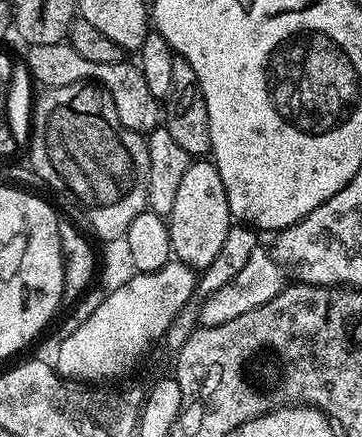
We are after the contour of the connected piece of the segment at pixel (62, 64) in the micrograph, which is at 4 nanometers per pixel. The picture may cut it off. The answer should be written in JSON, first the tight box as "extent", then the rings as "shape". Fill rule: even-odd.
{"extent":[25,41,160,136],"shape":[[[66,41],[57,44],[27,46],[25,52],[27,52],[26,68],[40,87],[61,88],[78,82],[98,84],[113,100],[113,104],[117,108],[117,116],[121,116],[121,124],[125,124],[125,128],[146,136],[160,125],[160,99],[155,98],[153,92],[149,92],[149,88],[145,84],[145,76],[134,61],[93,64],[93,60],[84,60],[80,54],[73,52],[73,48],[68,46]]]}

